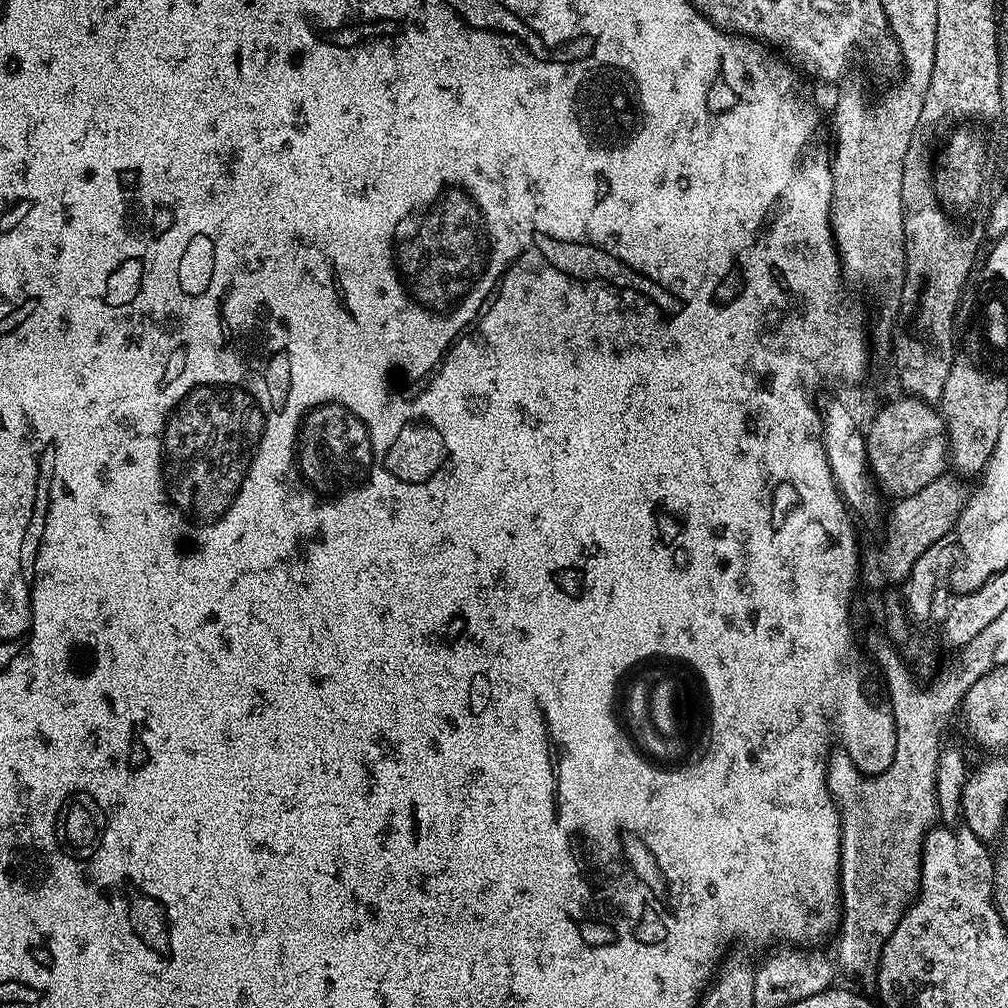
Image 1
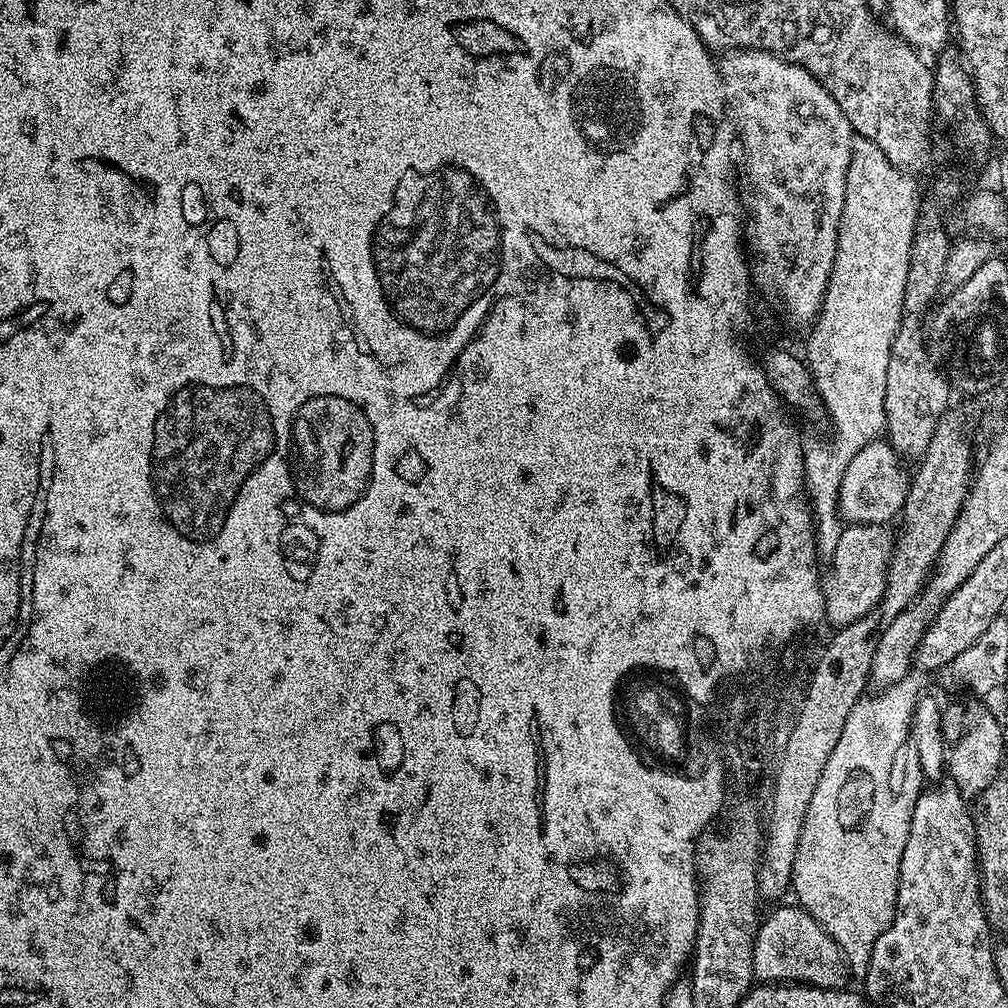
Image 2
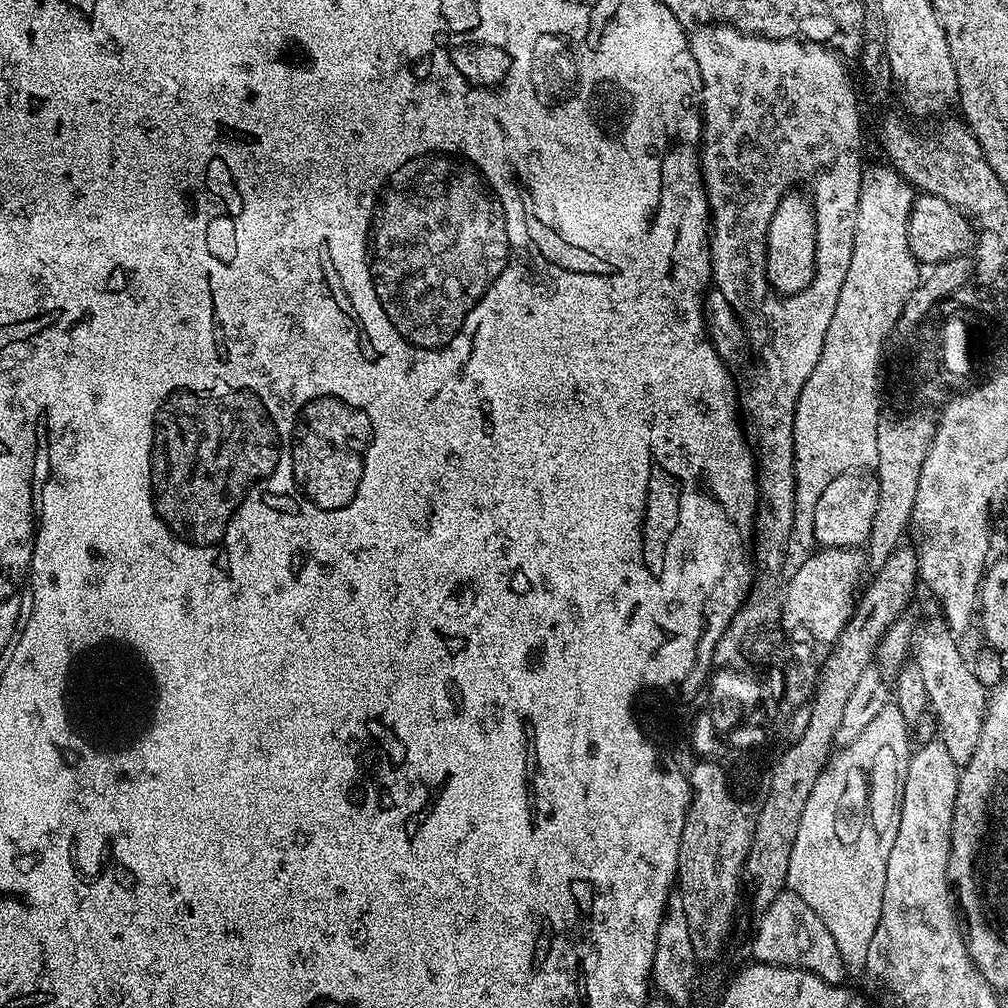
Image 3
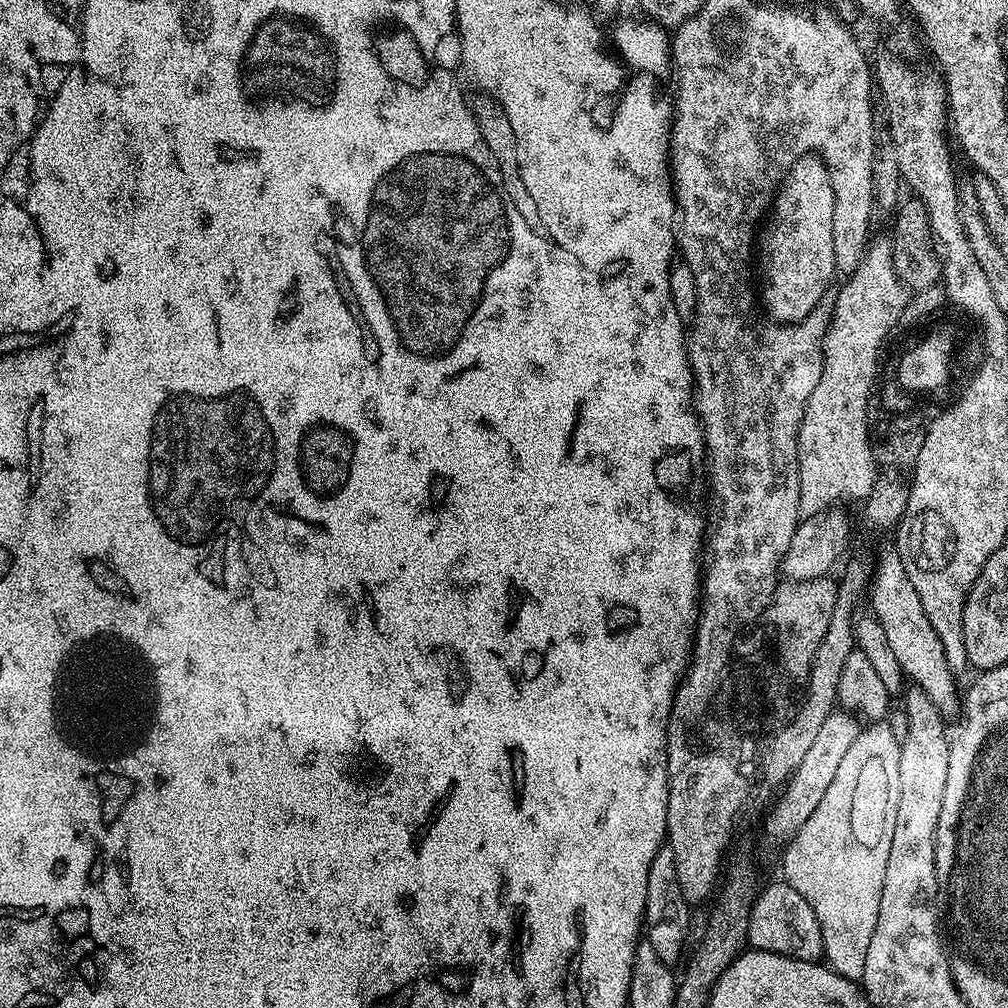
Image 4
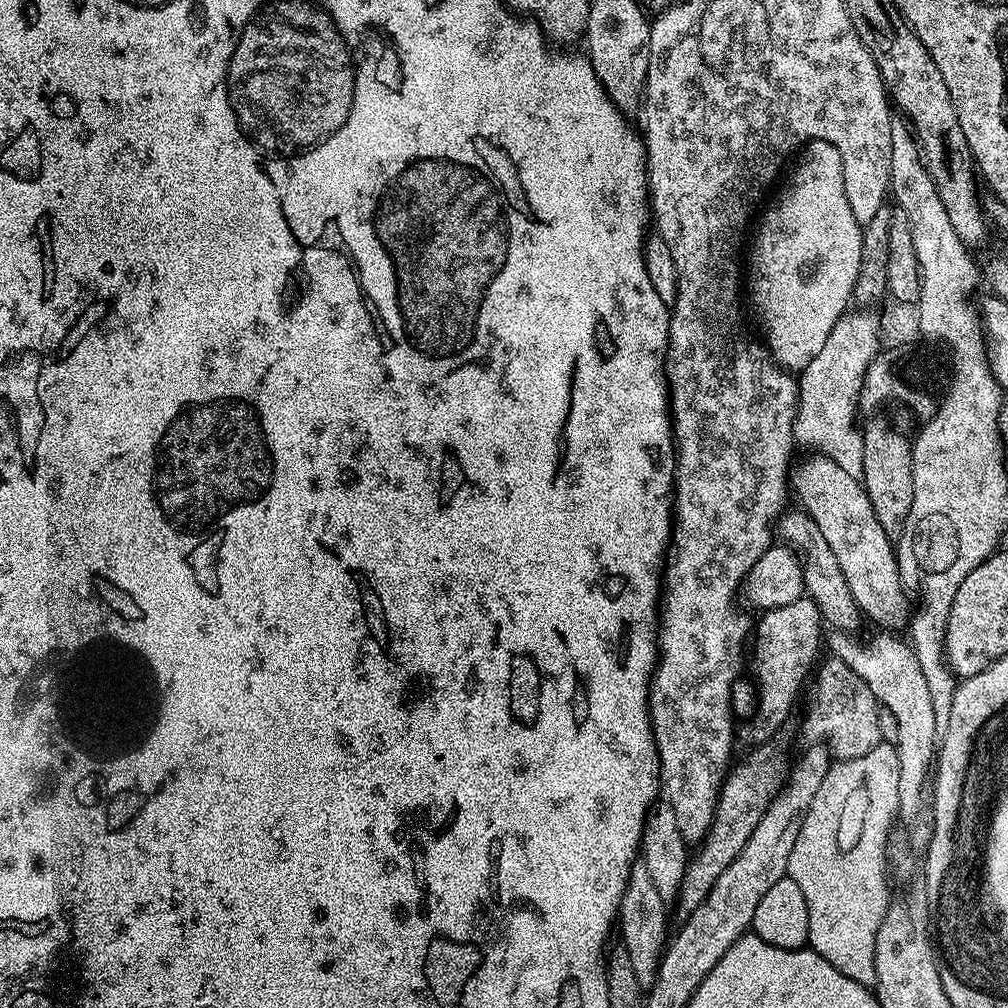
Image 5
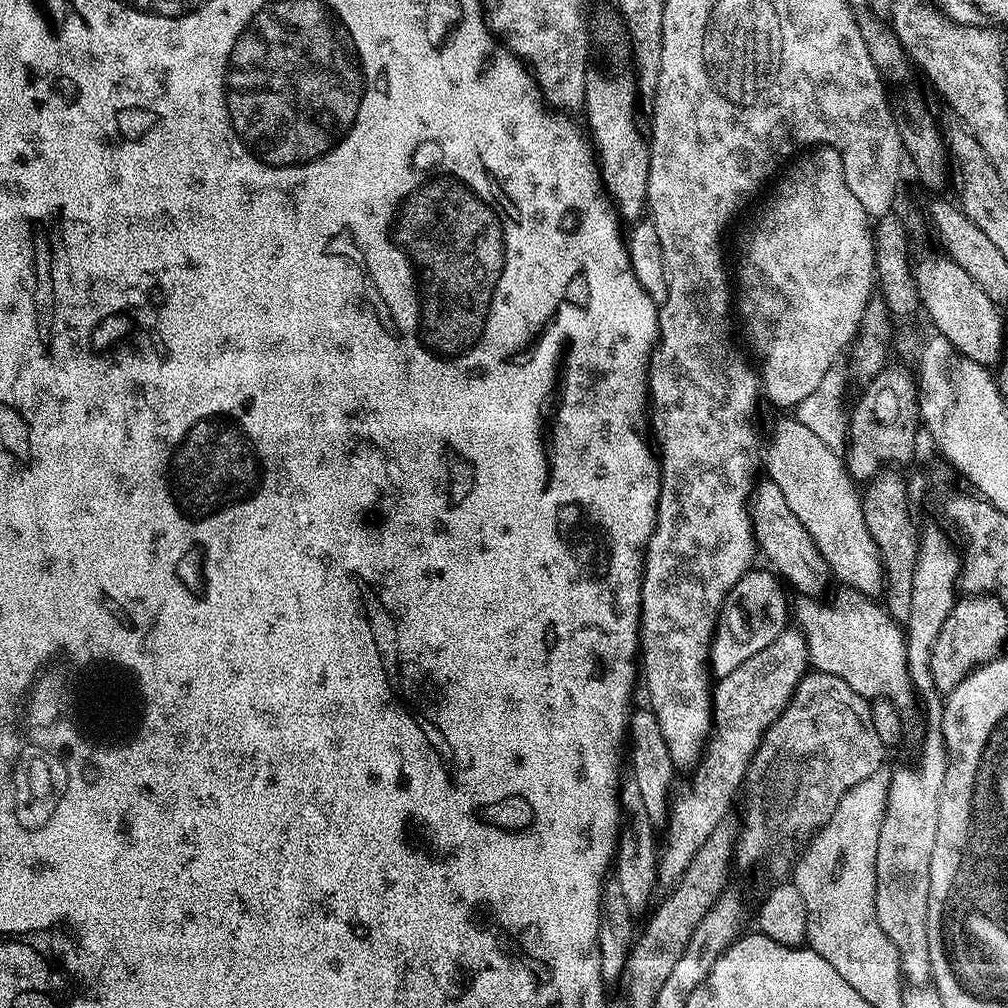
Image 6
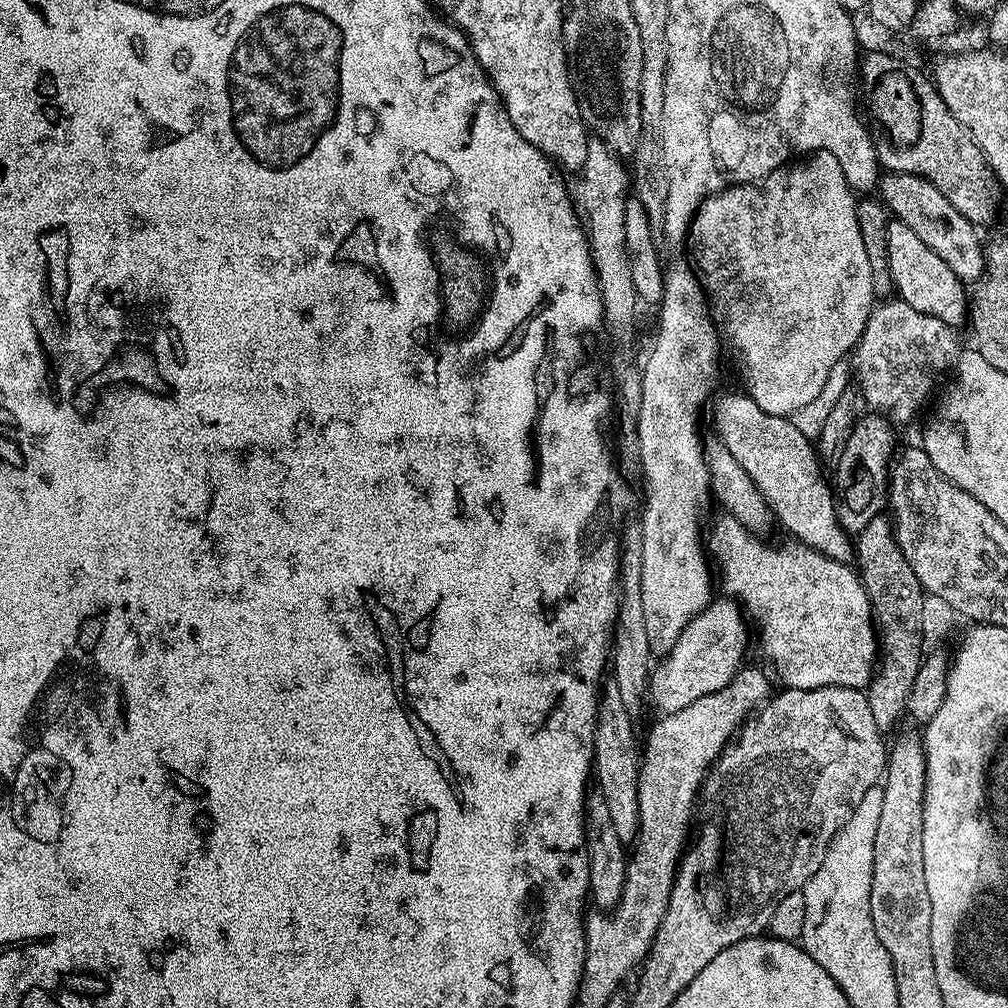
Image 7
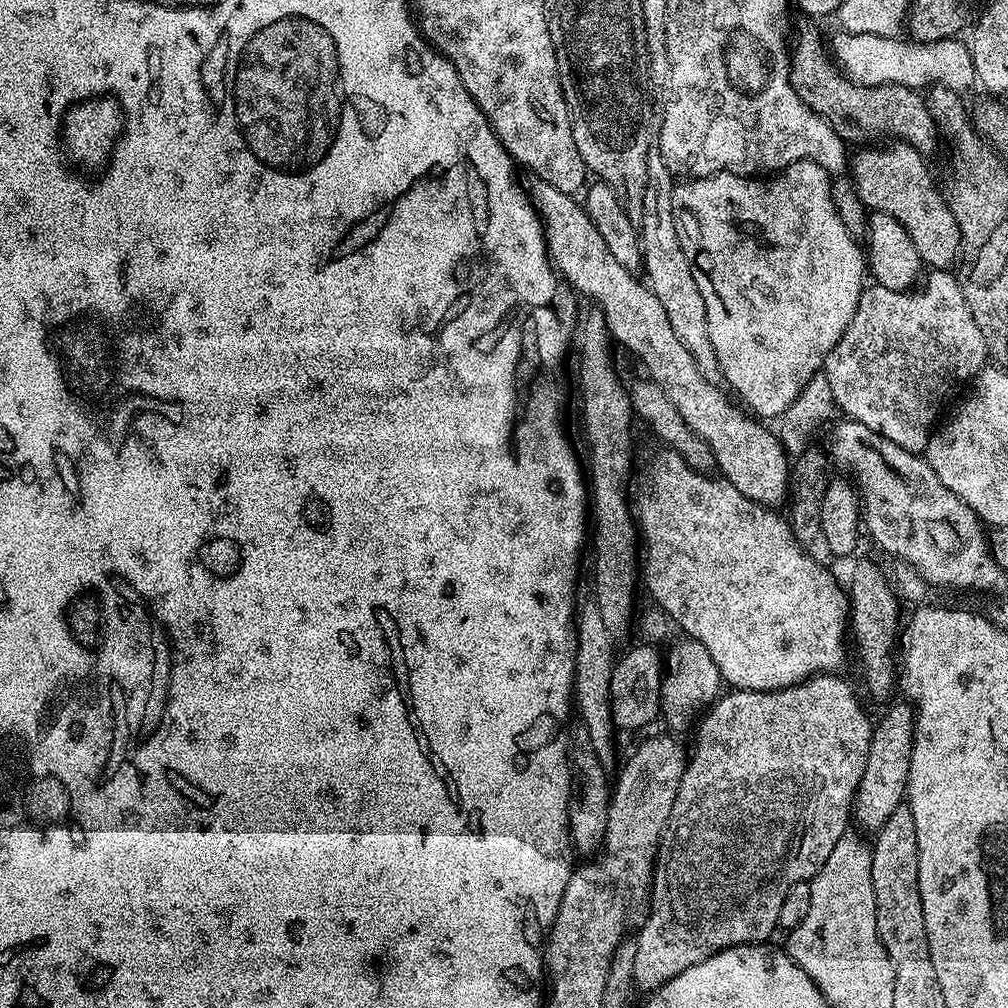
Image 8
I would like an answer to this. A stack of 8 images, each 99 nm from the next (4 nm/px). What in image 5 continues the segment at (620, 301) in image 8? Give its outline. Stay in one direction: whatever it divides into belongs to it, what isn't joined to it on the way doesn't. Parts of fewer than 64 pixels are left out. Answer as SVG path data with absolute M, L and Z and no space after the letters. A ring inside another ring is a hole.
M819 454L799 461L790 484L794 496L800 499L799 507L817 523L827 545L834 550L843 577L854 596L854 602L863 615L880 624L884 630L900 630L910 620L910 596L902 581L896 561L896 548L882 524L875 517L874 508L863 483L846 474L838 462Z

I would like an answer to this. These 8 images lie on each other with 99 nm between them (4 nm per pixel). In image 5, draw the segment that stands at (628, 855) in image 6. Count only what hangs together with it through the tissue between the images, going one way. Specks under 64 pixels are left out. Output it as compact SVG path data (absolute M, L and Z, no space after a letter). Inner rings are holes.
M644 863L633 864L620 903L618 936L620 932L621 938L624 939L621 940L622 947L630 958L630 966L634 966L634 975L638 977L641 989L644 990L651 988L660 972L660 959L664 956L666 941L670 936L668 912L664 908L667 908L666 902L655 889L654 878L650 878Z

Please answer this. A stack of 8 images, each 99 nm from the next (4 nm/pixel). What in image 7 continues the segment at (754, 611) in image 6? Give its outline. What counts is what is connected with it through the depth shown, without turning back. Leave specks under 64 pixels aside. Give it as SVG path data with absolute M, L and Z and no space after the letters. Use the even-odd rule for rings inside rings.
M716 598L688 623L660 665L650 672L646 692L657 713L677 712L706 694L725 688L745 663L750 624L741 605L731 598Z

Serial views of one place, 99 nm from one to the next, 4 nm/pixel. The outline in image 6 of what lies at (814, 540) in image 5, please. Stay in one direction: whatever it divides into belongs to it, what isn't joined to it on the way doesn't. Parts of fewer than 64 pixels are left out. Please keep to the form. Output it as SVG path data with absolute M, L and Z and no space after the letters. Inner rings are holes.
M762 478L753 485L748 501L748 516L751 518L752 535L756 540L757 549L772 564L771 569L788 586L790 584L800 592L799 595L806 598L821 597L826 580L830 578L828 565L814 546L809 532L790 510L777 483Z

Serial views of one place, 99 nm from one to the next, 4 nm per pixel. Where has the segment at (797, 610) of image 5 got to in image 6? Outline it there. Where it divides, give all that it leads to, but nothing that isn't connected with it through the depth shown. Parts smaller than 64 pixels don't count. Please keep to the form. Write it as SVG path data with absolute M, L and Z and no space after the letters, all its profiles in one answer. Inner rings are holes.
M788 626L764 650L758 650L758 654L746 658L746 662L742 662L738 670L730 670L730 674L715 681L710 711L710 735L702 749L702 755L695 761L696 773L689 778L688 784L682 785L681 788L679 785L668 809L666 821L668 833L665 836L663 834L662 843L658 848L658 876L661 881L679 880L686 866L690 866L690 858L698 854L698 846L702 846L702 842L706 842L706 838L714 834L719 824L725 823L724 815L727 814L728 807L731 804L733 807L734 804L732 794L741 789L748 763L751 762L768 727L780 717L781 712L792 700L798 682L809 668L808 647L804 642L804 636L795 627Z

